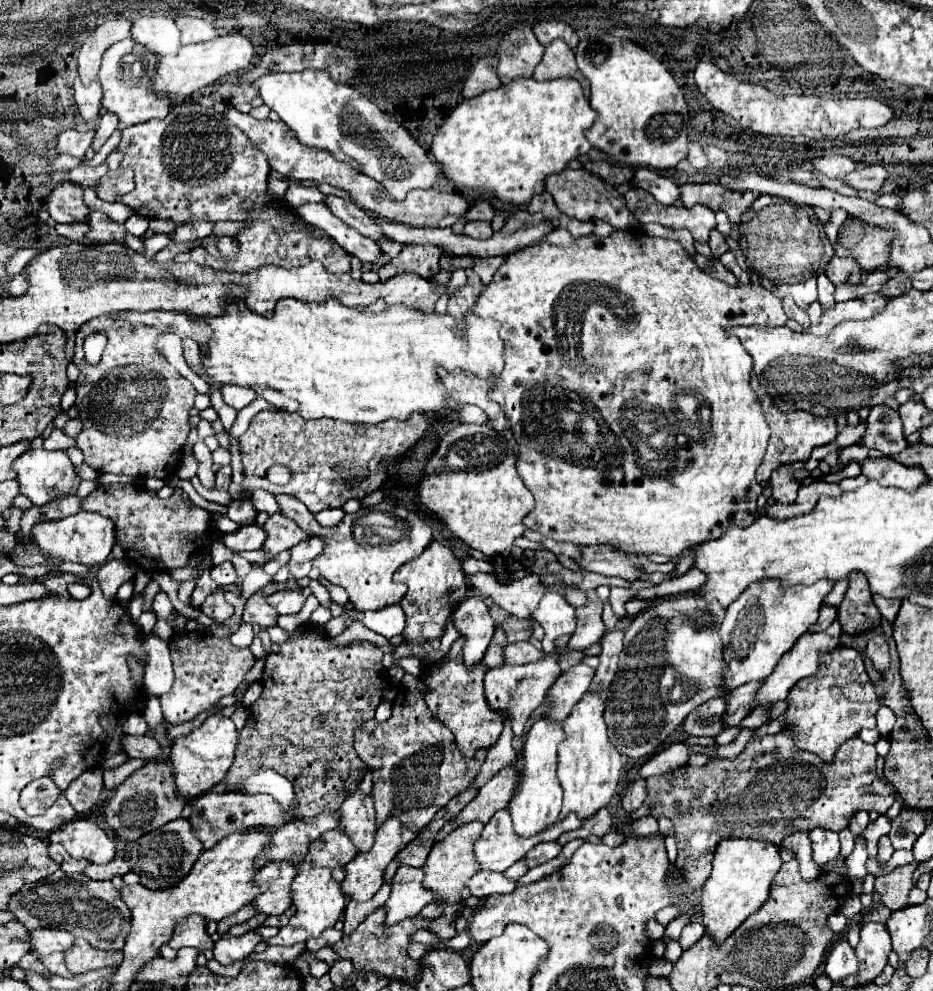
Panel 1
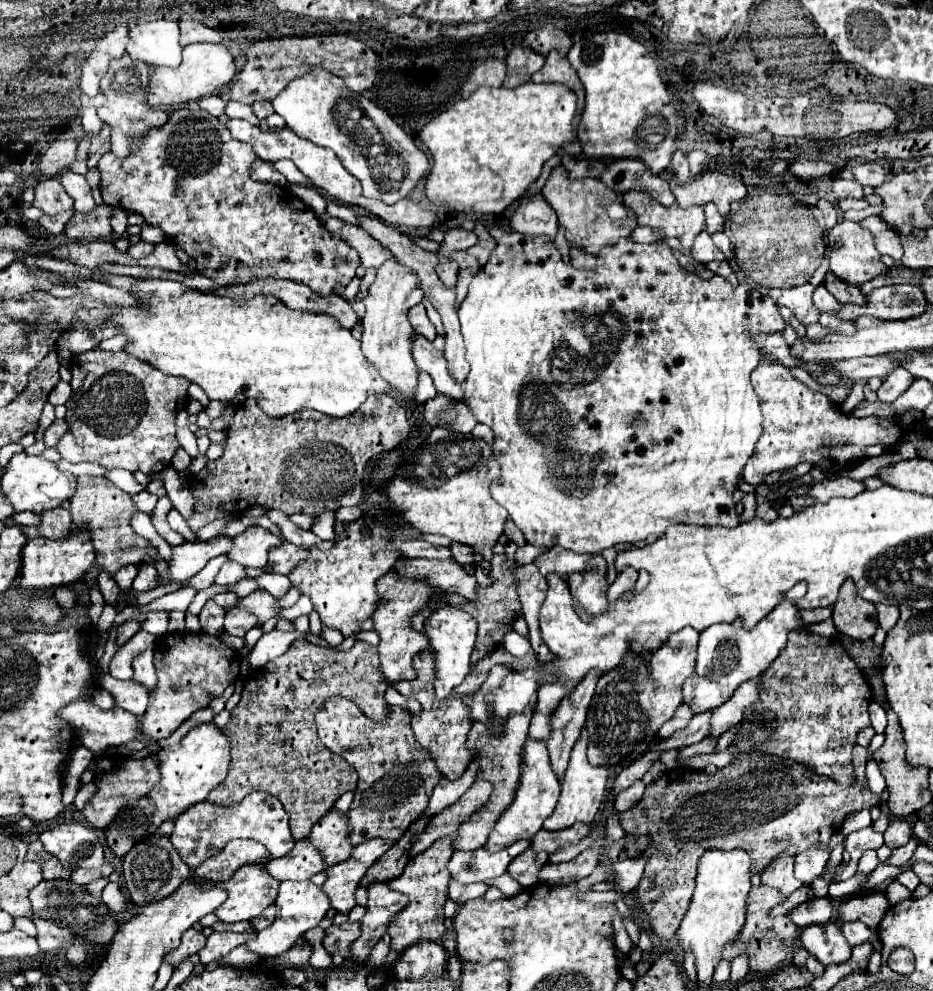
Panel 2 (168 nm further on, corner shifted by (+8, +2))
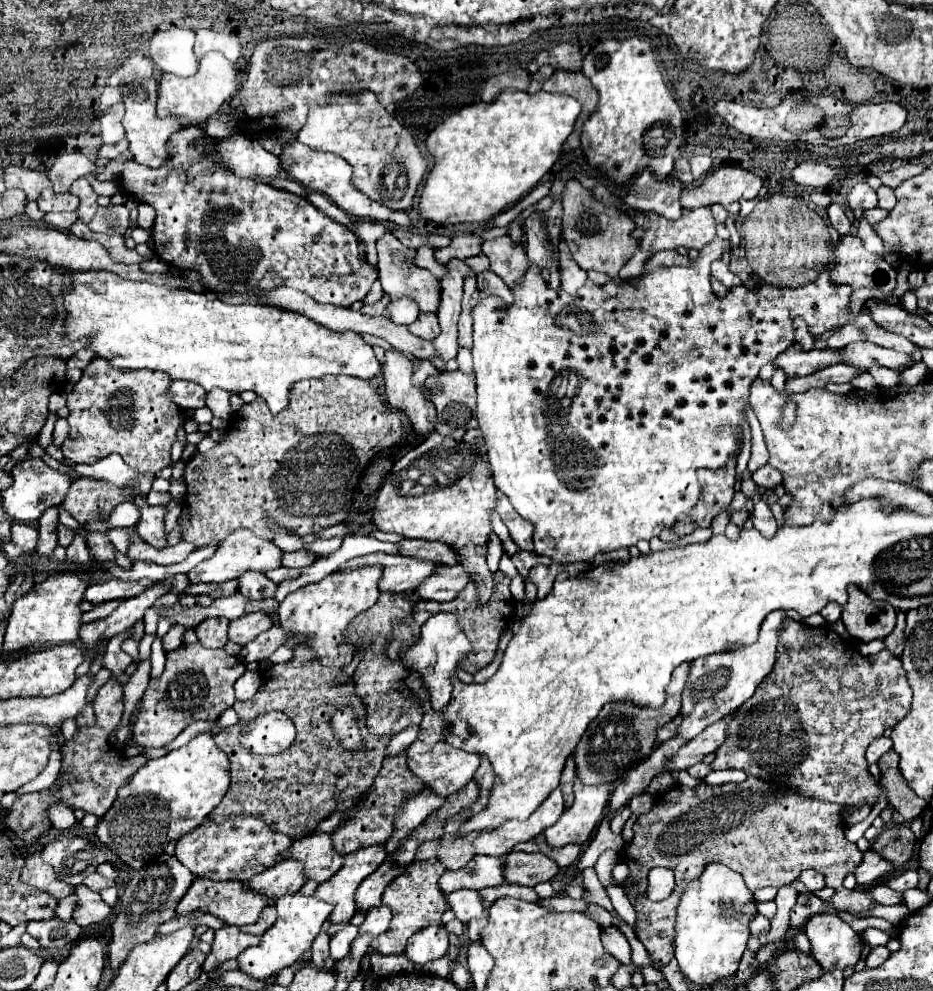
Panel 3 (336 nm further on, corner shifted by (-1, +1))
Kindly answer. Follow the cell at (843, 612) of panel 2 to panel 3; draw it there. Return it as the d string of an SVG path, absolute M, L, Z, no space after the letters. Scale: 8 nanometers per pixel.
M857 586L849 588L849 602L841 616L847 632L861 640L883 640L895 628L895 608L883 600L871 600Z

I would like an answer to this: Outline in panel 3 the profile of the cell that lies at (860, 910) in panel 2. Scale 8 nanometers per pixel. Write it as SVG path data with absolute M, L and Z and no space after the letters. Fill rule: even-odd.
M749 776L745 782L741 784L721 784L721 786L709 786L705 782L701 782L697 788L685 788L685 786L675 786L671 788L667 794L657 796L661 800L655 802L655 806L651 808L651 812L641 814L633 826L633 840L631 844L627 844L627 848L621 848L619 852L619 862L629 866L629 878L627 882L633 882L637 886L639 898L637 902L633 902L635 912L637 912L637 920L635 920L635 934L637 938L645 944L651 960L653 960L653 968L661 968L665 964L669 964L669 960L673 958L673 936L675 936L675 908L679 904L679 898L685 890L685 886L693 880L697 880L703 872L703 868L709 862L733 862L733 870L743 874L747 888L749 890L759 890L765 886L775 886L781 888L793 880L799 878L799 874L803 870L817 870L825 876L827 886L831 886L835 890L837 898L831 898L835 908L841 912L849 912L849 914L857 914L865 908L869 908L873 904L873 900L867 896L864 890L845 890L843 888L843 878L847 874L851 874L857 864L863 858L863 852L845 838L845 820L841 818L841 808L837 804L829 804L829 802L819 802L819 800L809 800L799 796L797 792L789 790L789 788L777 788L765 780L753 778ZM653 866L669 866L675 872L675 890L671 892L671 896L667 900L661 902L651 902L645 896L647 890L647 874Z

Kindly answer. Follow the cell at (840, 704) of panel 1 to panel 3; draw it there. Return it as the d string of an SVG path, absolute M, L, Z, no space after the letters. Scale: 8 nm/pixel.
M791 618L783 620L783 630L779 632L779 652L777 652L777 662L775 662L775 670L771 670L771 674L763 680L763 686L759 686L759 690L755 690L751 702L745 702L733 716L733 720L727 726L727 738L725 742L719 746L719 750L715 750L715 760L711 762L713 770L743 770L751 776L775 782L779 786L791 788L791 790L799 790L799 794L803 794L805 798L815 798L815 800L823 800L823 802L835 802L841 806L875 806L877 798L879 798L879 784L877 780L871 776L869 768L867 768L867 760L865 760L865 750L867 746L881 738L883 732L887 728L893 728L899 720L903 720L907 716L907 710L911 706L911 688L907 684L907 676L903 676L903 666L901 660L891 654L887 649L868 657L861 656L857 650L849 650L849 646L843 646L843 640L839 634L835 634L831 628L827 626L807 626L803 622L795 622Z

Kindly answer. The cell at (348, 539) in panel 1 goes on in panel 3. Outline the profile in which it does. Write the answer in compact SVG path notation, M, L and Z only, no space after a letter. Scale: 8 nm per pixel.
M369 566L369 568L357 568L357 570L345 570L345 572L333 572L321 582L307 584L291 594L279 604L277 616L279 624L285 630L285 642L291 642L297 634L301 636L313 636L311 640L299 642L305 644L323 666L329 668L343 668L353 660L355 648L349 646L343 640L343 632L349 626L349 622L359 614L369 610L377 598L377 582L381 578L383 570L379 566Z

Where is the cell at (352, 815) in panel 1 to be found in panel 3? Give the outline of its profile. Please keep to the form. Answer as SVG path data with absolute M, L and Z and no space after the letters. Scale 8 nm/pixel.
M311 834L295 840L285 860L291 858L303 862L303 874L319 884L329 880L343 866L343 856L333 850L331 834Z

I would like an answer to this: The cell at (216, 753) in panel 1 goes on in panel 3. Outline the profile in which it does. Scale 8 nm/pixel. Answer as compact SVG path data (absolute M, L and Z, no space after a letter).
M201 732L187 746L179 750L171 750L165 756L143 764L127 780L127 786L121 786L111 810L107 810L107 814L99 820L95 828L95 836L125 864L129 864L131 868L143 868L151 858L163 854L169 842L177 842L179 838L195 830L213 812L213 808L219 806L227 788L229 788L229 760L225 752L221 752L215 746L213 736L209 732Z

